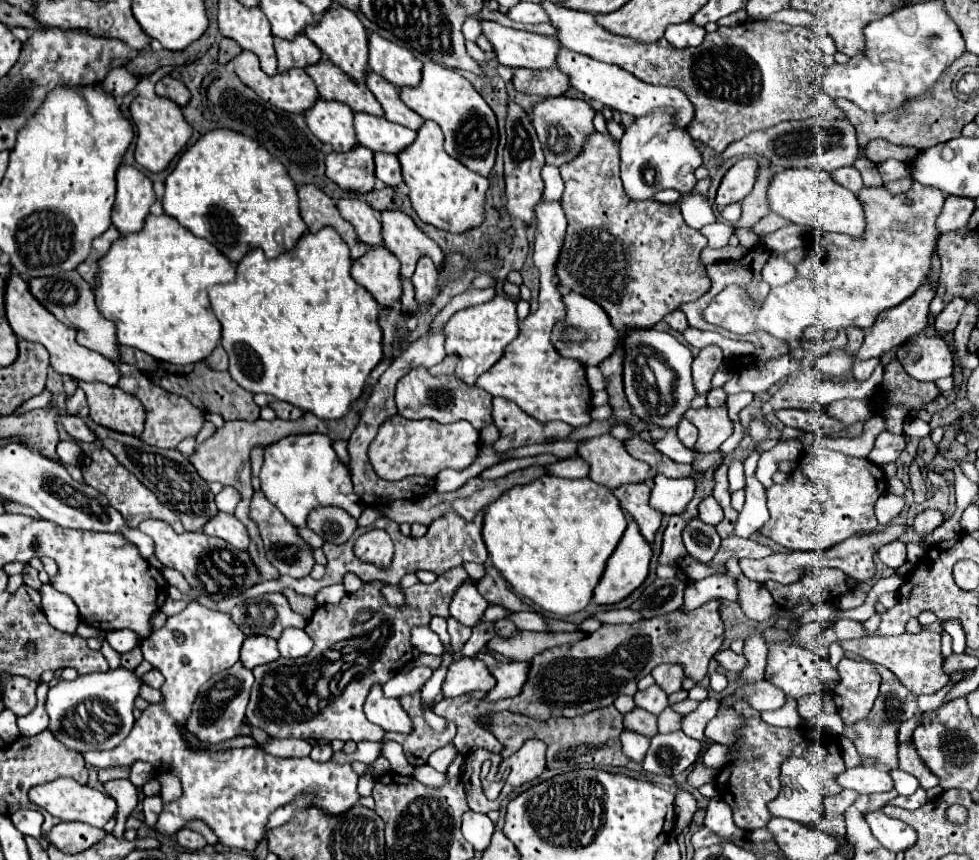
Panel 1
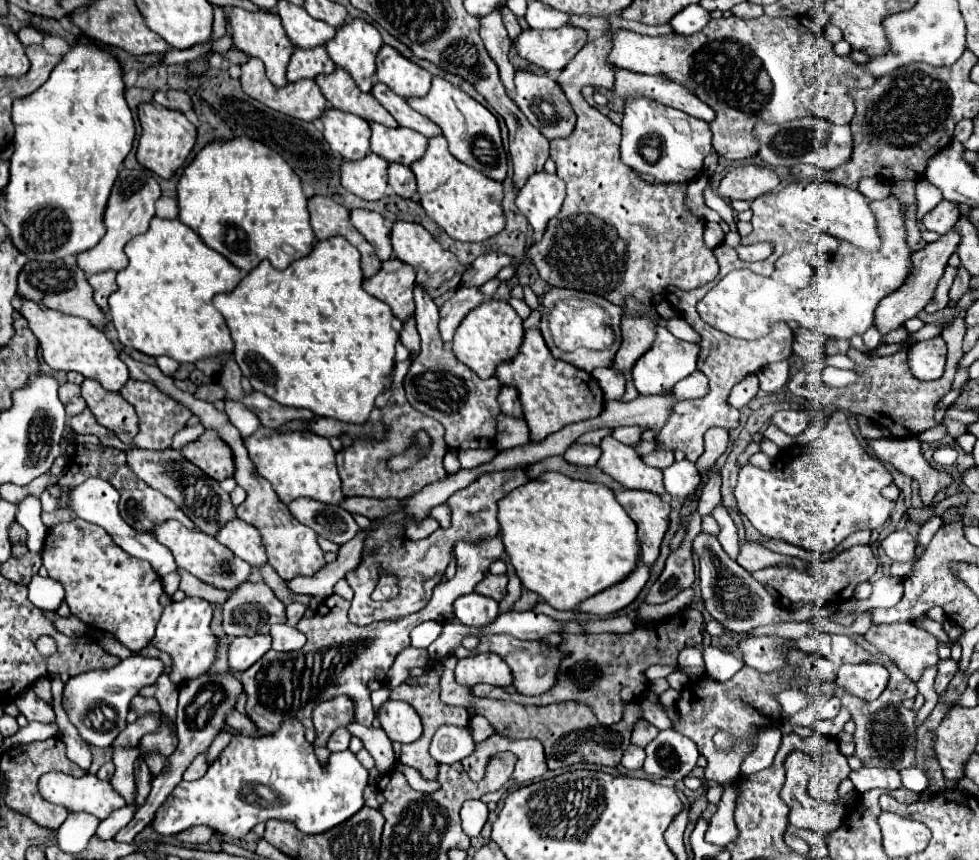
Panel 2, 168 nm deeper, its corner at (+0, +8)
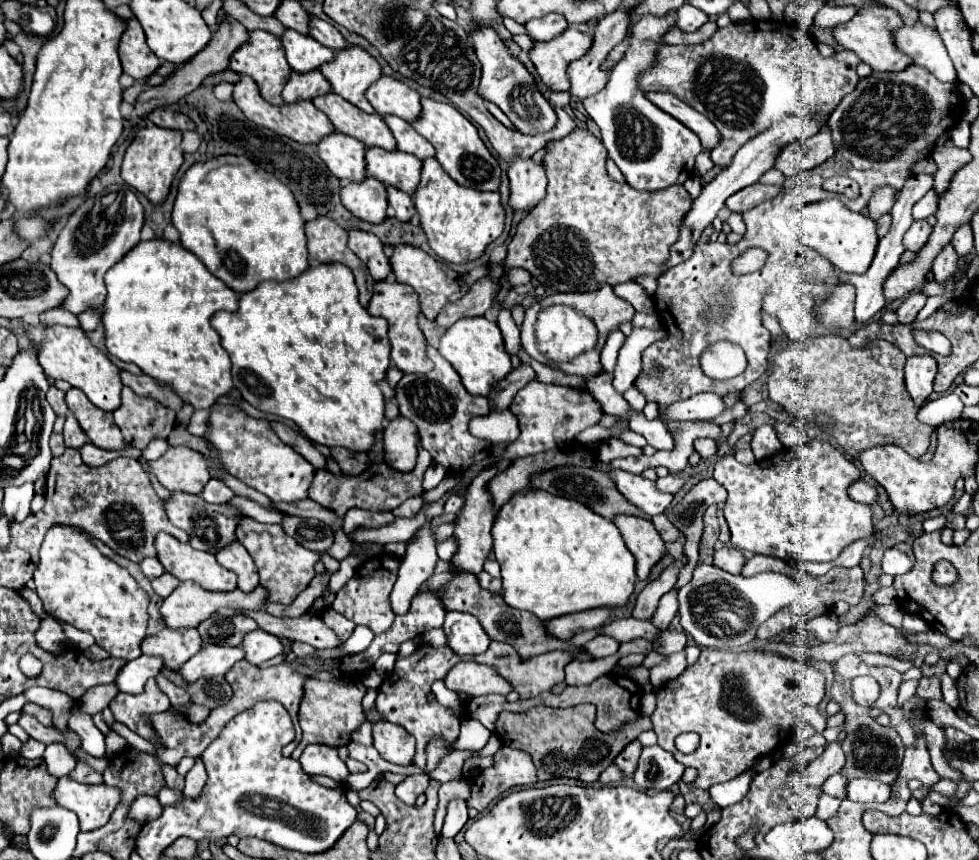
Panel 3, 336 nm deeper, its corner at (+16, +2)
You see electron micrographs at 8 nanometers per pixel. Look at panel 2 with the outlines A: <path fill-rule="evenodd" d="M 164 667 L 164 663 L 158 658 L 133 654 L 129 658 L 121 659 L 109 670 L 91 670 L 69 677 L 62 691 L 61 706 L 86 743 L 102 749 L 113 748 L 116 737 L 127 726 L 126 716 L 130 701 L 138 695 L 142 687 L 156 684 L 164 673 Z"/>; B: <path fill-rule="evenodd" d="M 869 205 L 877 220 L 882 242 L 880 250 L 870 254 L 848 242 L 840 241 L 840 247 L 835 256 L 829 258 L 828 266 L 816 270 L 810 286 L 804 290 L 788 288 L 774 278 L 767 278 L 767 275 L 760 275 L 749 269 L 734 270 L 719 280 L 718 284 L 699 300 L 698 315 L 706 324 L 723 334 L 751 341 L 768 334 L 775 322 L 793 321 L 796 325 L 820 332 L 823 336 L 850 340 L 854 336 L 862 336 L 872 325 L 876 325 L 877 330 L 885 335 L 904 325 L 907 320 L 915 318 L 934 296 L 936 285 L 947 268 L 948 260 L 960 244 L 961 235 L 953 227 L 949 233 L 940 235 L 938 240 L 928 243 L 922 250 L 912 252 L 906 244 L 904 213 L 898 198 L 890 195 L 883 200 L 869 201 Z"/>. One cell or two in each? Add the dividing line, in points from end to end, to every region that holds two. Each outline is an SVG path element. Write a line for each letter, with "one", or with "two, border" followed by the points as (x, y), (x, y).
A: one
B: two, border (913, 252), (910, 255), (910, 272), (898, 289), (879, 302), (874, 311), (874, 324)

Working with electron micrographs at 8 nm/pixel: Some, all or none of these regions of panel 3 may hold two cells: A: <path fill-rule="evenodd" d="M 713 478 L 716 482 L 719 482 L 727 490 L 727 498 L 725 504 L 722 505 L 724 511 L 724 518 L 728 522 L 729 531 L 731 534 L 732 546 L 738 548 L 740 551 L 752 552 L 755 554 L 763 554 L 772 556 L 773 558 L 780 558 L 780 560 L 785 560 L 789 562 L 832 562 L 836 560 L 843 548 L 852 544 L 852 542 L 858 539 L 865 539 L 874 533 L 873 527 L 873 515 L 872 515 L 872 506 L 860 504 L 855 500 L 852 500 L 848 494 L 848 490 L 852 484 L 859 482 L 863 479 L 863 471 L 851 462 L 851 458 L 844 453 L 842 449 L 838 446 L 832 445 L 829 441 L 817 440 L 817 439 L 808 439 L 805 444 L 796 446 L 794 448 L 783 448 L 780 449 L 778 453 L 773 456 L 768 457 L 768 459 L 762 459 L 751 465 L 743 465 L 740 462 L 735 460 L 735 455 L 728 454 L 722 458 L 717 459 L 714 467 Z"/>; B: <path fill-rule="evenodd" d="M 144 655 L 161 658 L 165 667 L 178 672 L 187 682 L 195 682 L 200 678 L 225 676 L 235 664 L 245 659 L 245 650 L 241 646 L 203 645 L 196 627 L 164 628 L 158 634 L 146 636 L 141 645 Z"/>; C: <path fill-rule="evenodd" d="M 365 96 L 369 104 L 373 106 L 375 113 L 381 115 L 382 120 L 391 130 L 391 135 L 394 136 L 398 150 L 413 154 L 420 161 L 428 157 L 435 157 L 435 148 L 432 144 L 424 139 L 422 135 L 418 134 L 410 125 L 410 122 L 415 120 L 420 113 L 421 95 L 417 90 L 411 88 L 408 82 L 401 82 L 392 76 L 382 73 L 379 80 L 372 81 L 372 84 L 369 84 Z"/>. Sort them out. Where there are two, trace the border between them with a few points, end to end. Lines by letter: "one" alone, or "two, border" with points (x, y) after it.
A: one
B: two, border (203, 645), (182, 665), (178, 672)
C: two, border (381, 115), (391, 113), (405, 119), (409, 123)

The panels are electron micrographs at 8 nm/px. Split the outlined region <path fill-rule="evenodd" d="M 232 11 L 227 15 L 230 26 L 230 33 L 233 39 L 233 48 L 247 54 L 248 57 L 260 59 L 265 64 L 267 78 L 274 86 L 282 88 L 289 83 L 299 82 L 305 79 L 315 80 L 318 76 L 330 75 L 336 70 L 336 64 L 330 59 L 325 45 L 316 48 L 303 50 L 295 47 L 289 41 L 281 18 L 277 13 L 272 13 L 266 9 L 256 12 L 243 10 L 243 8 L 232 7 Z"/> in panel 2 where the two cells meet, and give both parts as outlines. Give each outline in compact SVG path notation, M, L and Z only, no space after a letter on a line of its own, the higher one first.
M232 7L231 9L232 11L227 15L227 20L229 20L228 25L234 42L233 48L244 52L248 57L260 59L265 64L267 78L274 86L282 88L289 84L287 66L295 46L289 41L284 27L282 27L280 16L266 9L260 9L256 12L238 7Z
M325 45L309 50L295 47L287 66L287 79L288 83L305 79L315 80L322 74L332 74L332 71L336 69L336 64L330 59Z

